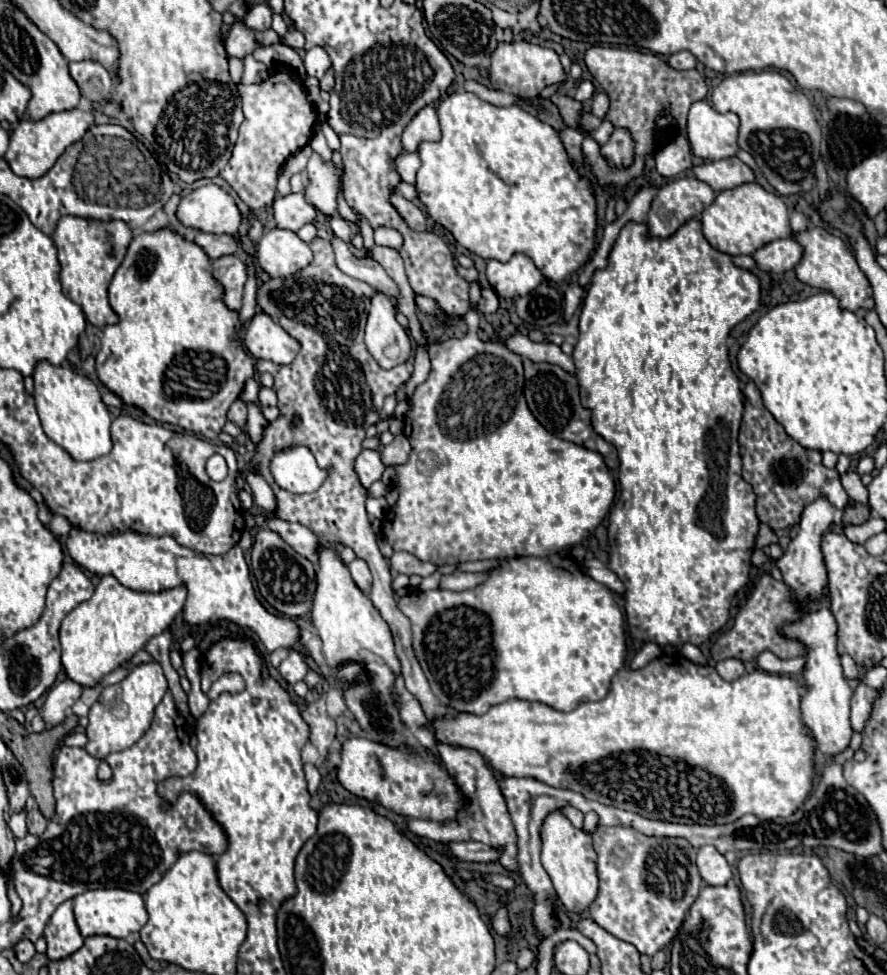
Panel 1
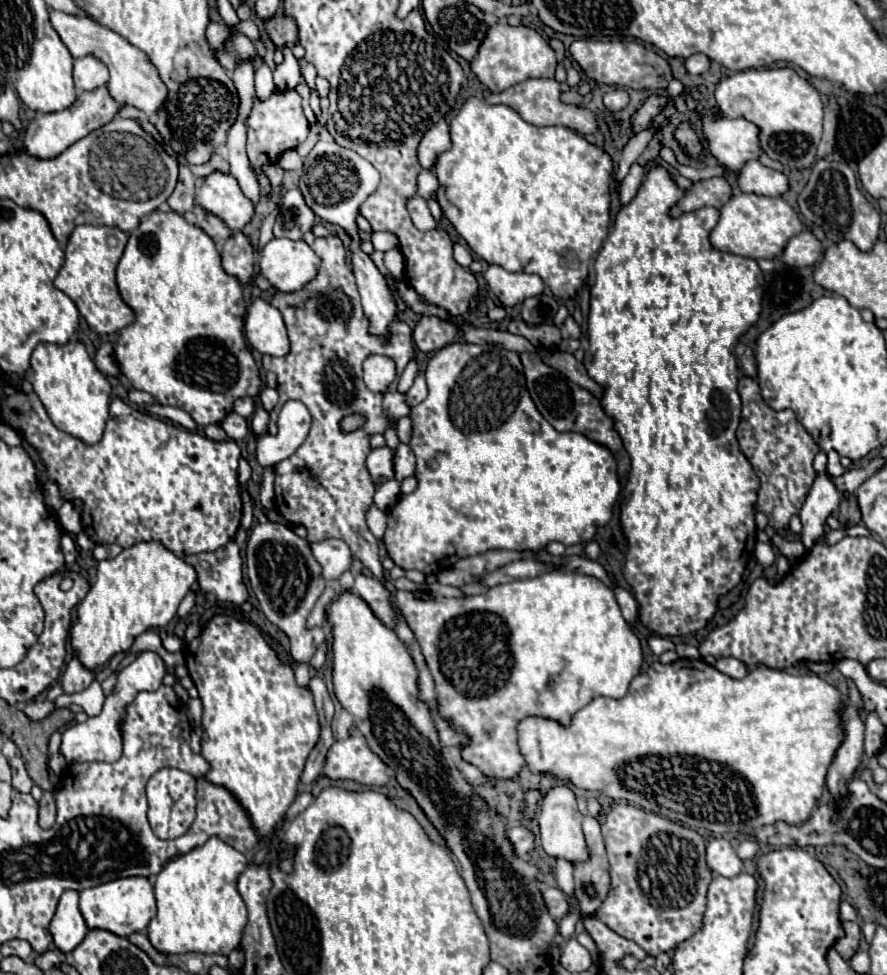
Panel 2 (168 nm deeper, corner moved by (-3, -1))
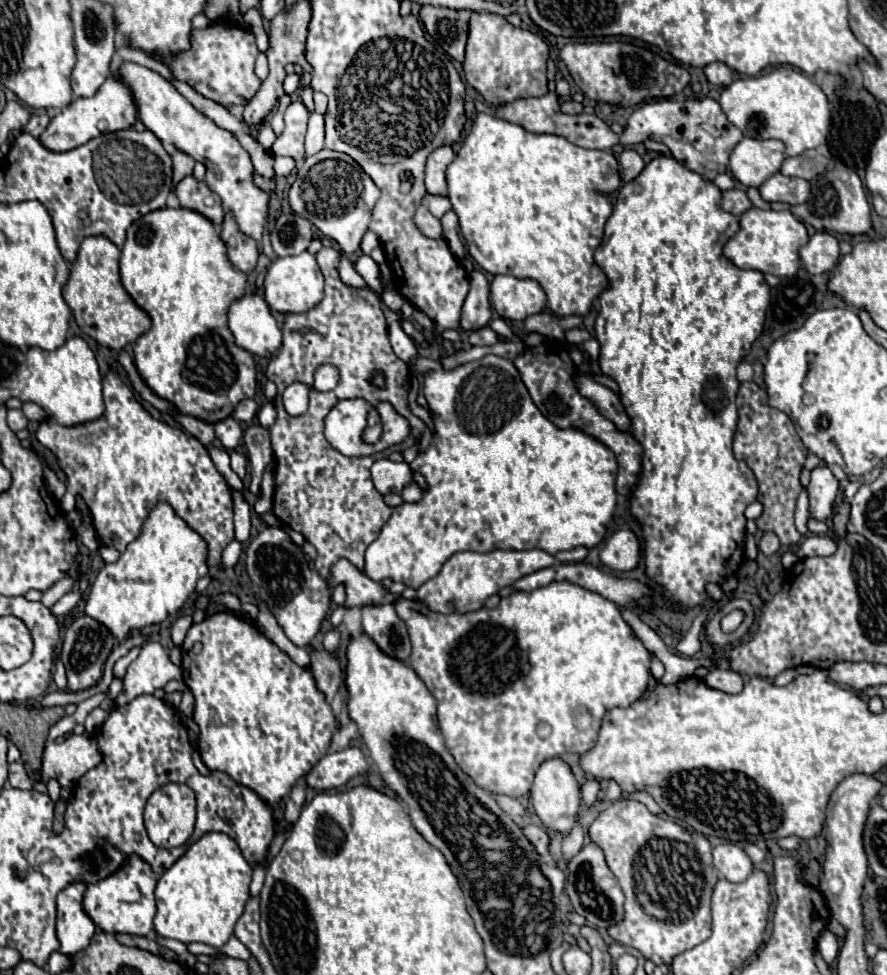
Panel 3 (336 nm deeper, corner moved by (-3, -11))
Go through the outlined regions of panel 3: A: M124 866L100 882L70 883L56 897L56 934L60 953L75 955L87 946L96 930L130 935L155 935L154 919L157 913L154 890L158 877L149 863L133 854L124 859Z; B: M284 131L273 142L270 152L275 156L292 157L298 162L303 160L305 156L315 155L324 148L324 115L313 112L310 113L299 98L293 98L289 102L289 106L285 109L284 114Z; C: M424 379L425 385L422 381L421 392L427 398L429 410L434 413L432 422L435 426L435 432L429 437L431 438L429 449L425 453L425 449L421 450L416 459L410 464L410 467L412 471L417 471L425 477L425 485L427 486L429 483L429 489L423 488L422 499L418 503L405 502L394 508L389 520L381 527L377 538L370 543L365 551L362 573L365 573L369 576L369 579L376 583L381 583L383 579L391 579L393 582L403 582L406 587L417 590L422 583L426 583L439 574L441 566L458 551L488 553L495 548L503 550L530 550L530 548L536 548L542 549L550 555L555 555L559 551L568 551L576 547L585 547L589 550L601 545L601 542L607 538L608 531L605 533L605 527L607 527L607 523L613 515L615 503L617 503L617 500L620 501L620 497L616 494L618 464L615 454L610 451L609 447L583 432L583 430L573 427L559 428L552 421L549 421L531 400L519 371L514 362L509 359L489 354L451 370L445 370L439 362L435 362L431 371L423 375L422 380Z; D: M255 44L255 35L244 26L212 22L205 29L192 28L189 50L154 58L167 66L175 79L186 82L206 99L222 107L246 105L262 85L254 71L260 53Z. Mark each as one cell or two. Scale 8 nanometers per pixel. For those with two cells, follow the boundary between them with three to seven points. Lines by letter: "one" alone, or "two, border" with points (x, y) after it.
A: two, border (88, 884), (83, 893), (82, 904), (84, 911), (98, 929)
B: two, border (310, 113), (307, 118), (303, 142), (306, 155)
C: one
D: one

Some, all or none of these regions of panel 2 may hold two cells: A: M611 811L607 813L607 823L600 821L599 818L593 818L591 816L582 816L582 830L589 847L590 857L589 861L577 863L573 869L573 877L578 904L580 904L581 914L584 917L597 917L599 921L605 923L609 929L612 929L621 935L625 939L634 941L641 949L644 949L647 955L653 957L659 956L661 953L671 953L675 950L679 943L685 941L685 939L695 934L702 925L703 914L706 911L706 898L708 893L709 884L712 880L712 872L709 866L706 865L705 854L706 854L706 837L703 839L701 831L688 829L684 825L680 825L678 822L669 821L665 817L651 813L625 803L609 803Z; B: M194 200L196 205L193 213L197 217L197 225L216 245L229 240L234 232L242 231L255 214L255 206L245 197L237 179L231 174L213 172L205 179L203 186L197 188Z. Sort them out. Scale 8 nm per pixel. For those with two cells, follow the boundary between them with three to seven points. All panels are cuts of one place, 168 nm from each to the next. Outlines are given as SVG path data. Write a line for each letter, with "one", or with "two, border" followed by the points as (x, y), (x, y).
A: two, border (601, 822), (599, 828), (607, 860), (609, 887), (594, 916)
B: two, border (196, 205), (216, 216), (234, 231)

